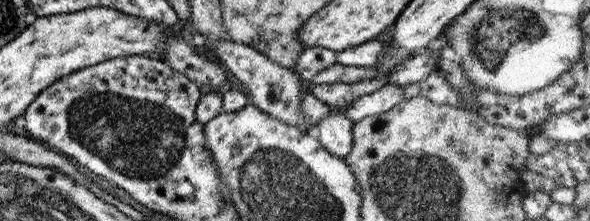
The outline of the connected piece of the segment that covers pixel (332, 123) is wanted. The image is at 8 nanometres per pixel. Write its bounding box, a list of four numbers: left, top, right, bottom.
[313,111,352,158]

